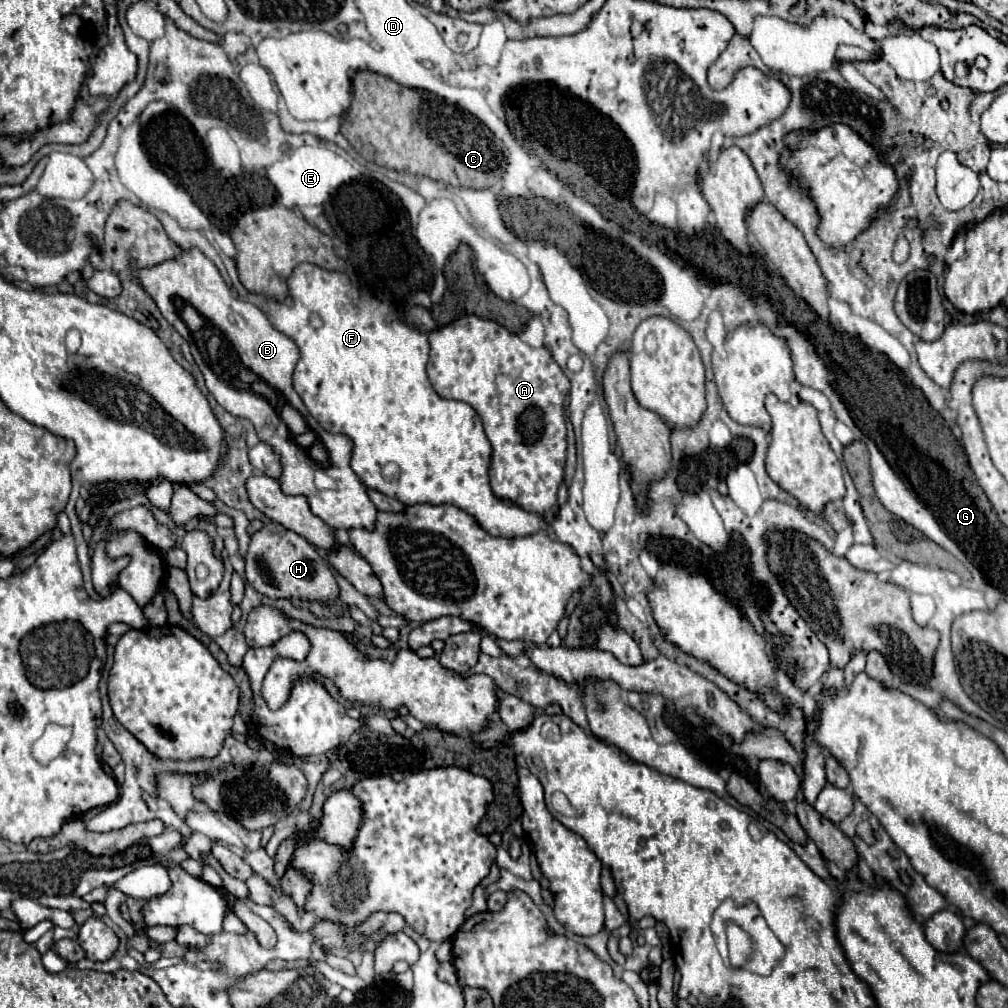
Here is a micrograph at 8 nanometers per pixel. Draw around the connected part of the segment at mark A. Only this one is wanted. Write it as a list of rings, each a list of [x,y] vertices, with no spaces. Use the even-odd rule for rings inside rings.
[[[461,316],[447,326],[435,328],[429,334],[429,344],[431,354],[427,376],[437,394],[471,404],[483,422],[485,434],[493,446],[489,464],[493,494],[499,498],[511,498],[515,504],[535,514],[545,514],[551,510],[557,504],[557,490],[563,482],[567,452],[563,402],[569,392],[567,376],[551,356],[551,350],[547,346],[535,350],[501,324],[479,316]]]

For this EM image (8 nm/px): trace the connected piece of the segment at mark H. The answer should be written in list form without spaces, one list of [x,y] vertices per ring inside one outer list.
[[[277,522],[265,524],[251,536],[251,544],[245,556],[247,582],[269,598],[303,598],[331,602],[337,598],[339,588],[327,564],[315,552],[315,548],[299,534],[283,528]]]

